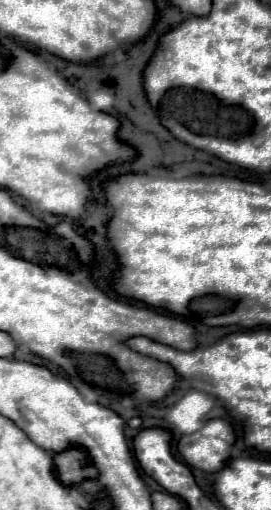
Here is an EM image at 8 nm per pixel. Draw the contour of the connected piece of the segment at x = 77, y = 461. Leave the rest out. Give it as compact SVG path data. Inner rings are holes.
M69 449L65 453L59 453L53 457L59 473L59 481L63 485L79 485L87 477L97 477L97 469L87 463L85 451L81 449Z

